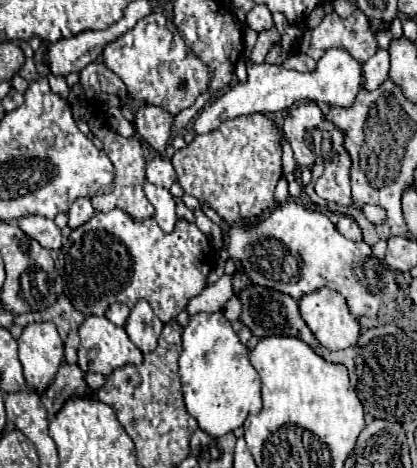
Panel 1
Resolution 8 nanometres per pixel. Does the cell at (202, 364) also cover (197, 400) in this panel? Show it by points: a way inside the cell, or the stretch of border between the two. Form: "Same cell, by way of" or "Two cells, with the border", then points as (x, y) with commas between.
Same cell, by way of (204, 383)

